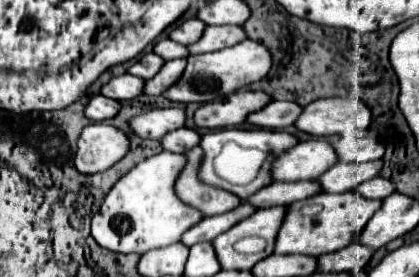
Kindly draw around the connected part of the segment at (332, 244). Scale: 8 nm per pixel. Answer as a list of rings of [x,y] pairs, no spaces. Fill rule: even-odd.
[[[345,191],[339,195],[333,193],[317,193],[313,197],[307,197],[303,201],[295,201],[287,207],[283,225],[277,233],[277,241],[273,247],[273,253],[277,255],[311,255],[319,257],[323,253],[339,251],[353,243],[355,235],[365,227],[365,223],[373,217],[373,213],[379,209],[381,201],[363,199],[355,191]],[[303,205],[321,205],[321,211],[311,217],[303,217],[299,211]]]

